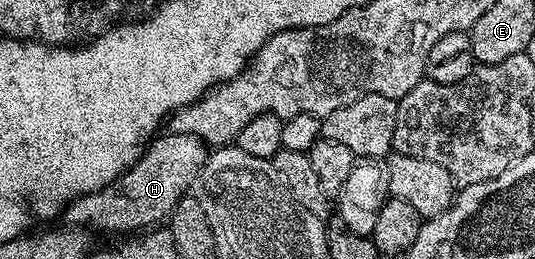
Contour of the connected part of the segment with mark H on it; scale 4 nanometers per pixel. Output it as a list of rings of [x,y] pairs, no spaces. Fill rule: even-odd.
[[[164,132],[152,140],[137,163],[131,165],[113,184],[105,186],[101,191],[81,195],[76,201],[70,201],[65,210],[66,224],[71,227],[96,225],[99,229],[123,233],[166,222],[179,200],[188,196],[205,167],[208,156],[209,146],[200,137],[188,133]]]

